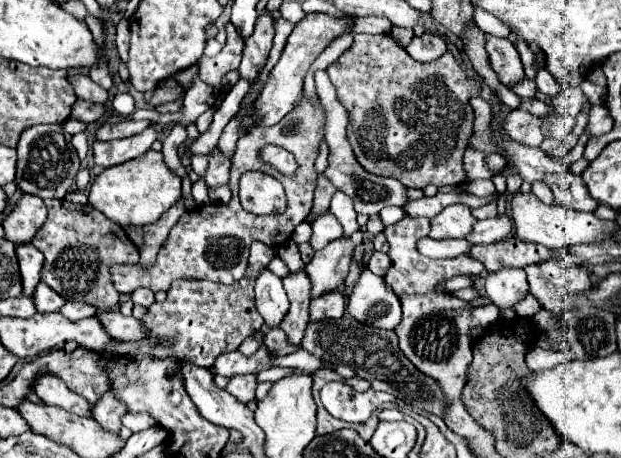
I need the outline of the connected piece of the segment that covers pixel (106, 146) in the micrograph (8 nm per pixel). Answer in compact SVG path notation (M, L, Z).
M149 125L139 135L133 135L133 137L127 137L127 139L95 141L93 143L95 165L113 167L113 165L121 165L121 163L125 163L129 159L135 159L135 157L143 155L145 151L149 151L151 143L155 139L157 139L157 131L153 129L153 125Z

